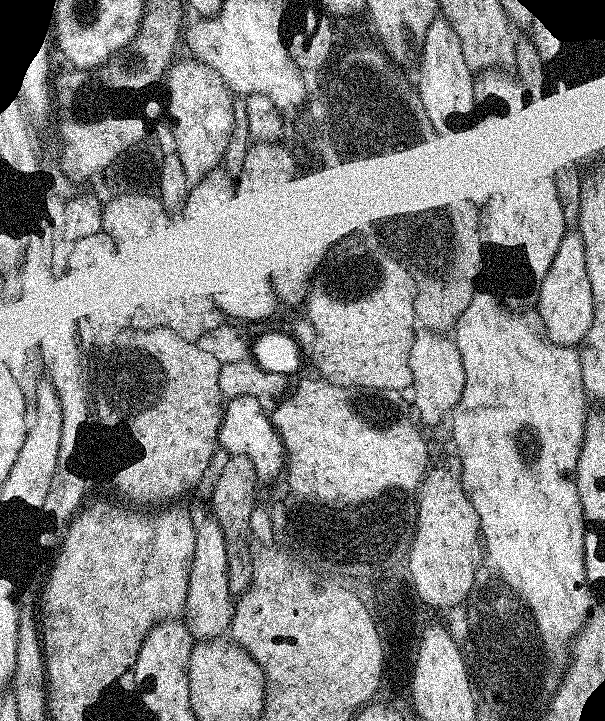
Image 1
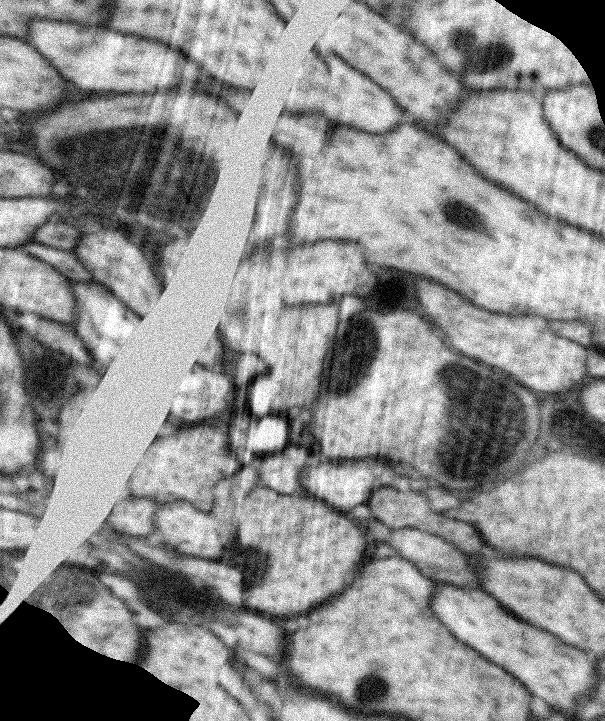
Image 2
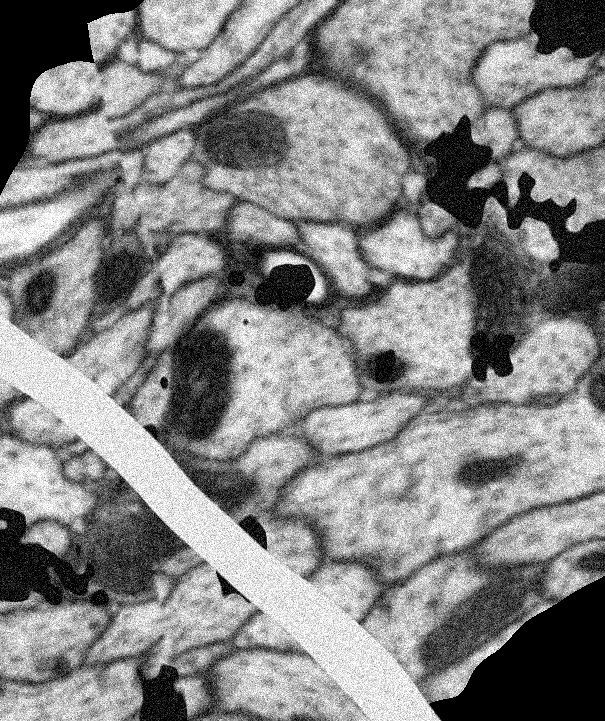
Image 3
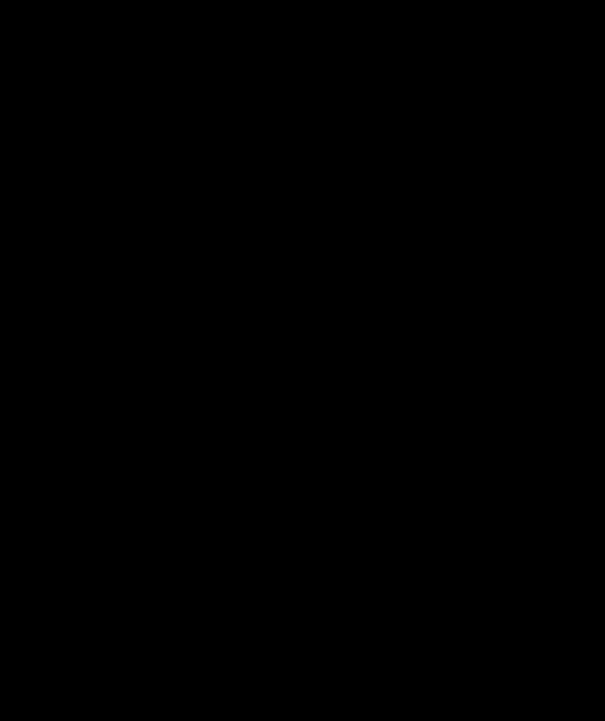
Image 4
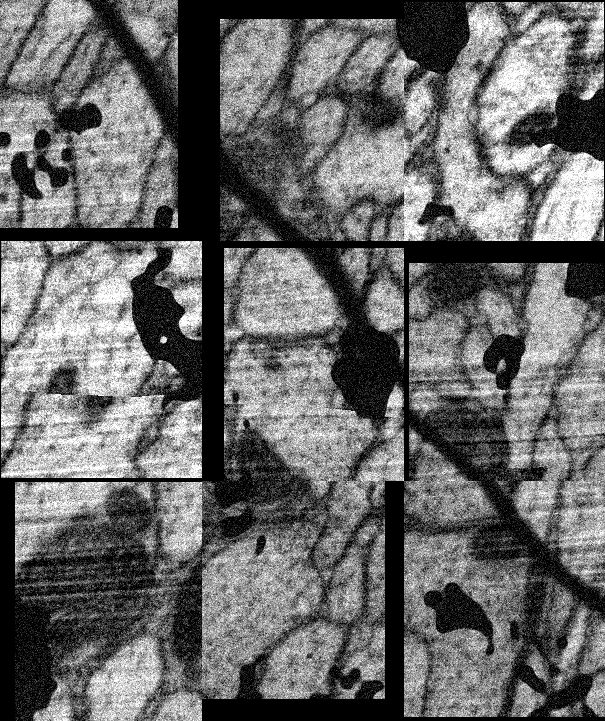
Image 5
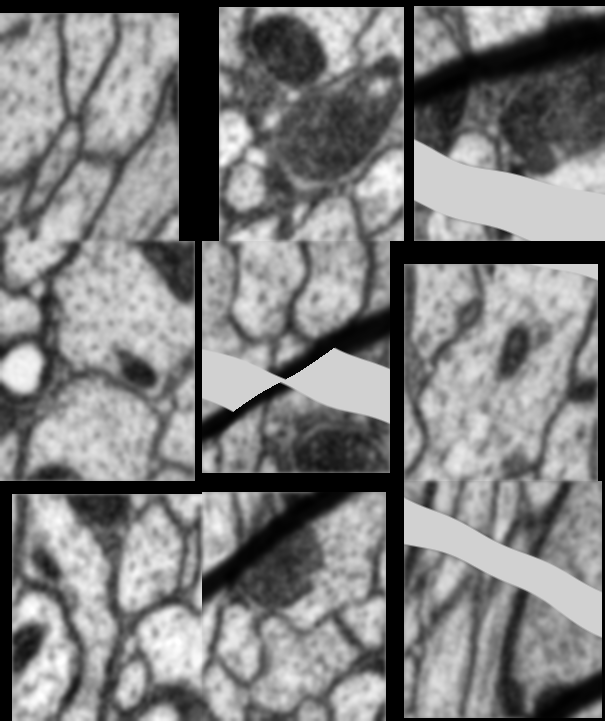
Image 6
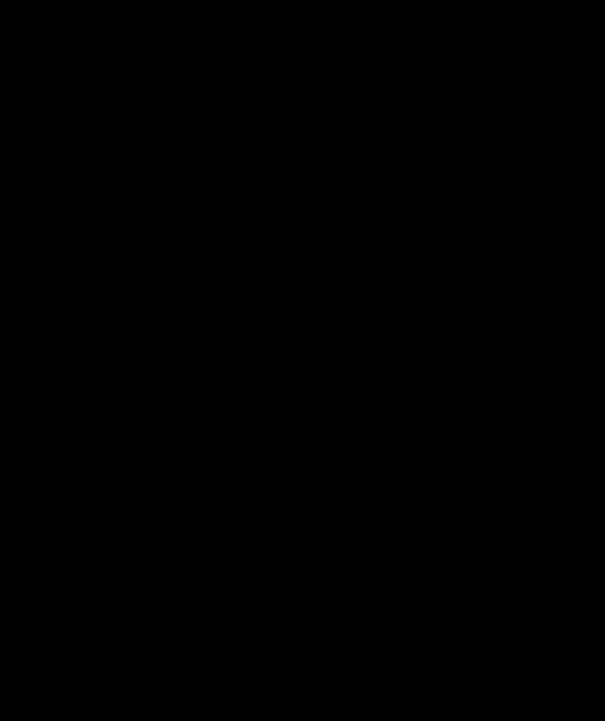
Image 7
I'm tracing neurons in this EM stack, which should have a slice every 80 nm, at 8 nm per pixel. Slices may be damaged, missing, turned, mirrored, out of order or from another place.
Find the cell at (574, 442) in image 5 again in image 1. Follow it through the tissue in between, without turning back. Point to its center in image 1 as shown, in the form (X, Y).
(3, 241)

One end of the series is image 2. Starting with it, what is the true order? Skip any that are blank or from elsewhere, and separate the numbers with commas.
2, 1, 3, 6, 5

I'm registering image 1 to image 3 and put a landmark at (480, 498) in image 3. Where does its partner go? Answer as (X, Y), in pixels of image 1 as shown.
(547, 443)

